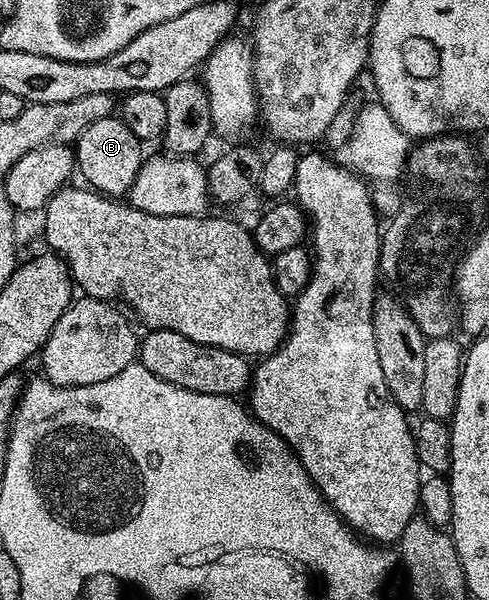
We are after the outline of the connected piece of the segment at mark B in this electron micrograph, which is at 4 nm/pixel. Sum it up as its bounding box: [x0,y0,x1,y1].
[74,116,142,199]

